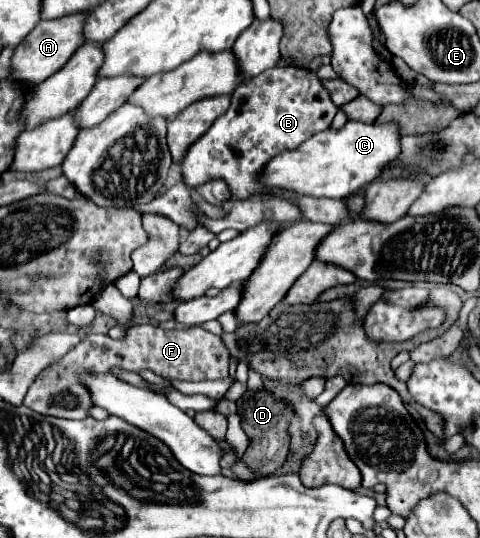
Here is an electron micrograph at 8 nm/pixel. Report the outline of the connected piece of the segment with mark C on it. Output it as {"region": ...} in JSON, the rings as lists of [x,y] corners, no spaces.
{"region":[[[346,121],[342,129],[316,133],[312,139],[302,143],[300,149],[286,151],[284,155],[272,159],[272,163],[268,163],[268,167],[262,171],[262,181],[304,195],[346,199],[378,179],[384,167],[388,167],[400,155],[400,137],[400,125],[392,121],[380,125]]]}

